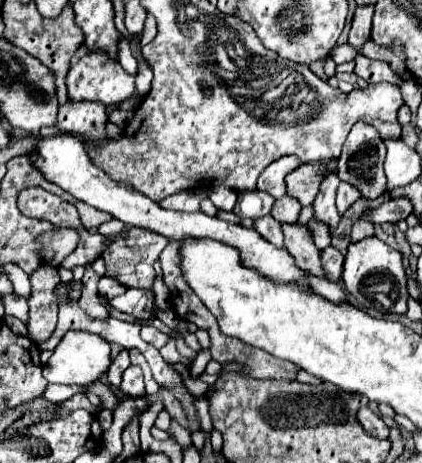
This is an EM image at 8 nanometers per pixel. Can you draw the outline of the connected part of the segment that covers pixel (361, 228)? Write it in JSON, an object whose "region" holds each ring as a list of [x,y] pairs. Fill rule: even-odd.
{"region":[[[368,220],[354,222],[354,226],[352,226],[352,242],[358,242],[360,238],[366,238],[366,236],[374,236],[374,224],[368,222]]]}

